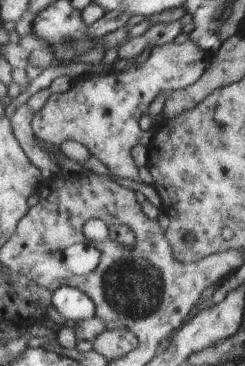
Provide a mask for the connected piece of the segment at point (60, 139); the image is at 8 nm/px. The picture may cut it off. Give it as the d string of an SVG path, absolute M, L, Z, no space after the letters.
M189 38L181 44L172 42L164 44L161 47L155 47L149 58L143 64L137 66L137 68L131 64L133 70L121 74L121 96L119 96L119 71L117 71L117 74L113 74L115 78L113 78L108 71L98 74L97 78L93 76L93 78L81 77L76 79L67 92L53 93L45 103L45 106L38 113L33 115L31 125L34 133L40 140L46 143L53 143L54 145L63 144L65 140L75 140L84 145L89 152L98 158L100 162L105 164L116 177L135 179L141 182L141 176L139 176L140 166L134 159L133 150L135 145L138 144L150 145L155 136L153 130L144 131L143 128L137 126L141 114L147 113L149 104L151 104L161 92L164 91L172 95L188 87L190 84L193 84L197 79L200 79L206 71L205 68L207 68L207 64L205 63L209 62L209 59L210 53L201 48L193 39Z

